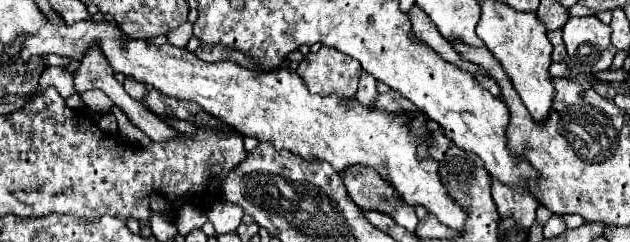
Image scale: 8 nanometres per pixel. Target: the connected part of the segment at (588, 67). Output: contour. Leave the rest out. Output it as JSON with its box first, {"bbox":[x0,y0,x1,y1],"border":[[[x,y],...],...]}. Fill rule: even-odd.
{"bbox":[563,16,613,74],"border":[[[597,16],[569,18],[563,26],[563,40],[567,42],[569,64],[575,72],[593,74],[607,70],[613,62],[611,28]]]}

